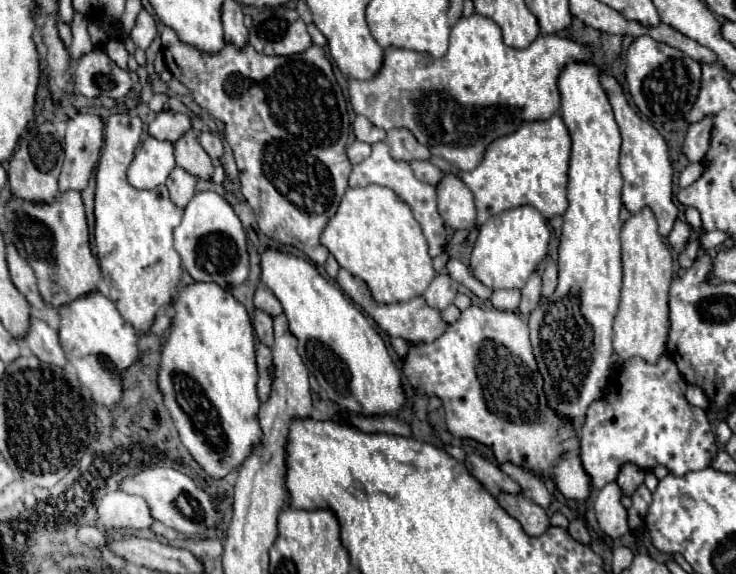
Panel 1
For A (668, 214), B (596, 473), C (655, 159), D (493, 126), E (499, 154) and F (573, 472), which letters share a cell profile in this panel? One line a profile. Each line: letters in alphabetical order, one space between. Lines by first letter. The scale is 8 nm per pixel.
A C
B
D
E
F

